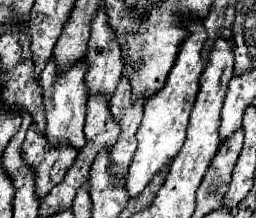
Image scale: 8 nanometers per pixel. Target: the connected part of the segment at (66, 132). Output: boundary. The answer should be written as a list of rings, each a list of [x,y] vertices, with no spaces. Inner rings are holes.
[[[54,62],[46,64],[46,70],[40,76],[42,84],[42,96],[44,96],[44,112],[46,112],[46,140],[50,146],[74,146],[76,150],[82,150],[86,144],[84,138],[84,114],[86,114],[86,86],[84,86],[84,74],[86,74],[86,62],[82,66],[74,66],[70,74],[54,74]]]

